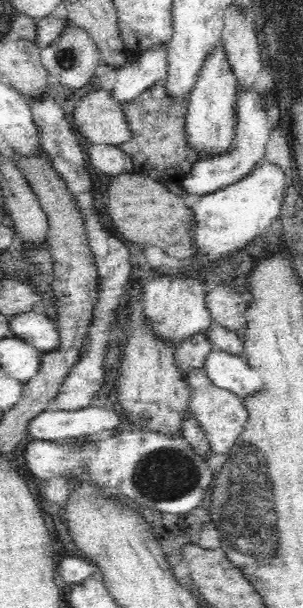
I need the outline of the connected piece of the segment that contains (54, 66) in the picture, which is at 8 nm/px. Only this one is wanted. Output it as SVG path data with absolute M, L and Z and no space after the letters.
M71 24L68 32L51 46L40 49L40 59L48 70L49 78L58 81L61 86L71 88L73 91L87 86L91 78L97 74L97 68L102 64L99 49L91 37L79 27Z

